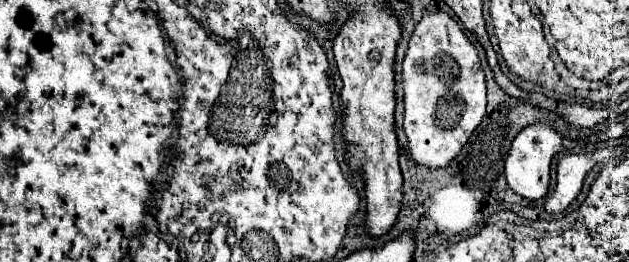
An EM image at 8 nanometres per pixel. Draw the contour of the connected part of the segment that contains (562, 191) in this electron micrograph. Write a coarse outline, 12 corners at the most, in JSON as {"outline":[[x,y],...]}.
{"outline":[[563,155],[545,209],[565,211],[595,165],[591,155]]}

